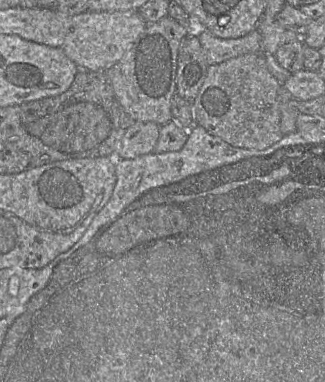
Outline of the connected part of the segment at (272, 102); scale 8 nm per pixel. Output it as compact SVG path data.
M262 53L245 54L208 66L192 107L194 124L234 147L263 150L283 136L280 131L280 83L269 72Z

